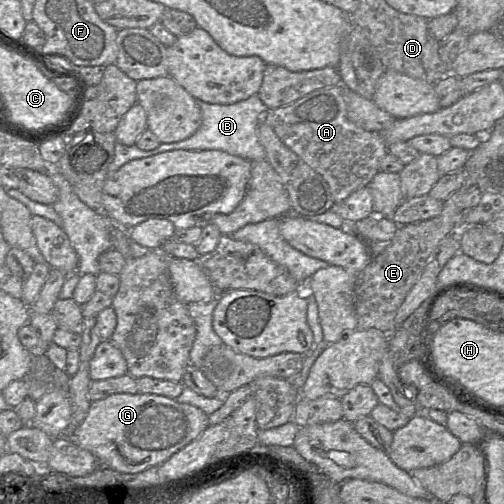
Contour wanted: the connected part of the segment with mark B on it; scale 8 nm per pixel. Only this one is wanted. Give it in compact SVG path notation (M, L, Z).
M257 94L246 100L229 104L210 104L197 100L201 109L202 123L200 128L190 137L174 143L161 143L157 148L149 151L141 150L136 145L126 146L119 142L115 144L114 158L108 167L110 174L116 172L127 162L150 157L170 150L221 150L228 154L245 158L249 161L265 160L266 154L258 137L258 125L264 121L267 106L261 101Z

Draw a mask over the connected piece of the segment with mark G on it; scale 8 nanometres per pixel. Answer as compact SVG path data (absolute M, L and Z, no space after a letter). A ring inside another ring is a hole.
M113 394L91 403L85 419L77 428L68 430L62 436L70 437L79 447L93 454L100 467L134 474L159 466L194 441L209 426L209 415L195 406L175 399L154 394Z

